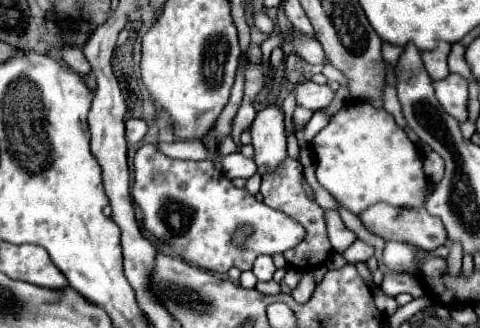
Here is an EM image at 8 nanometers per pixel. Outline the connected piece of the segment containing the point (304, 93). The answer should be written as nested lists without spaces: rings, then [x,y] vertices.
[[[305,82],[297,88],[297,104],[309,108],[309,110],[321,110],[321,108],[327,108],[333,100],[335,92],[325,84],[325,86],[319,86],[315,82]]]

